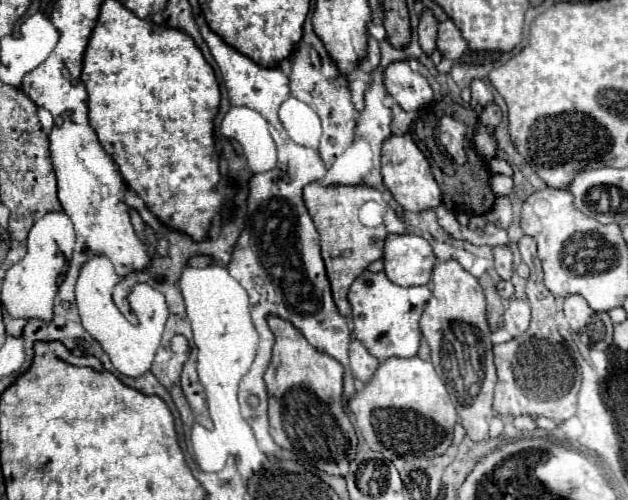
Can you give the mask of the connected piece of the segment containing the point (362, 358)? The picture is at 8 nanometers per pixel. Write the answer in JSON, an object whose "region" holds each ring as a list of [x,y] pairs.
{"region":[[[353,339],[349,345],[349,359],[351,359],[351,371],[361,383],[367,383],[375,373],[375,369],[379,367],[379,361],[357,339]]]}

